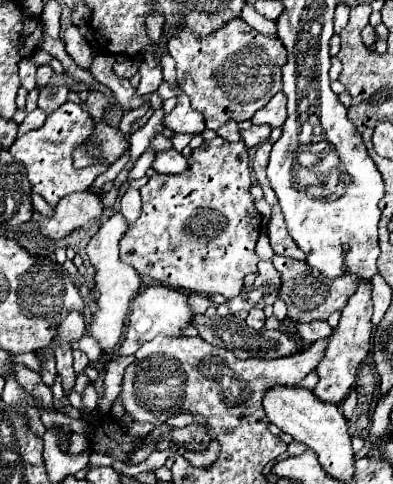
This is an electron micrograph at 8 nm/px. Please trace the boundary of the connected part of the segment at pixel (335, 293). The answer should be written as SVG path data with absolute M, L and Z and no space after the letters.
M272 256L272 264L280 272L282 286L280 286L280 298L288 306L288 318L294 322L312 322L312 320L328 320L332 312L342 312L342 308L348 304L350 296L356 292L358 278L354 274L344 274L338 278L326 278L316 268L308 266L306 262L292 260L286 256Z

